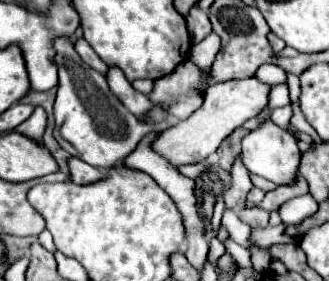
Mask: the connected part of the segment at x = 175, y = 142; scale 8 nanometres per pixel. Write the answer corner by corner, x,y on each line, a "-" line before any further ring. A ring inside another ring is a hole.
255,77
215,83
207,89
203,105
189,119
177,121
169,129
159,131
151,147
161,157
165,157
173,167
205,161
217,151
223,139
229,133
233,133
233,129
243,125
247,119
255,117
261,111
261,107
267,107
267,95
269,95
269,85
257,81

